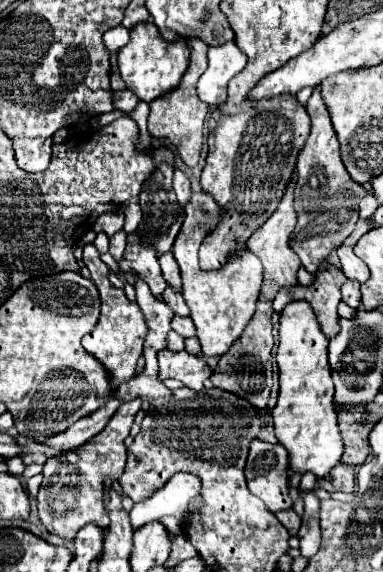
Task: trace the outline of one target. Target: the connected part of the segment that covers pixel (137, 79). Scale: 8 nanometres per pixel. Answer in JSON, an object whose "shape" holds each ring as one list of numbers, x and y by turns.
{"shape":[[151,21,137,23,131,29,131,41,125,47,121,47,117,53,117,65,127,89,133,91,141,101,151,103,153,99,175,89,177,83,181,81,189,65,187,43,183,39,175,39,167,43,163,37,159,37,159,29]]}

